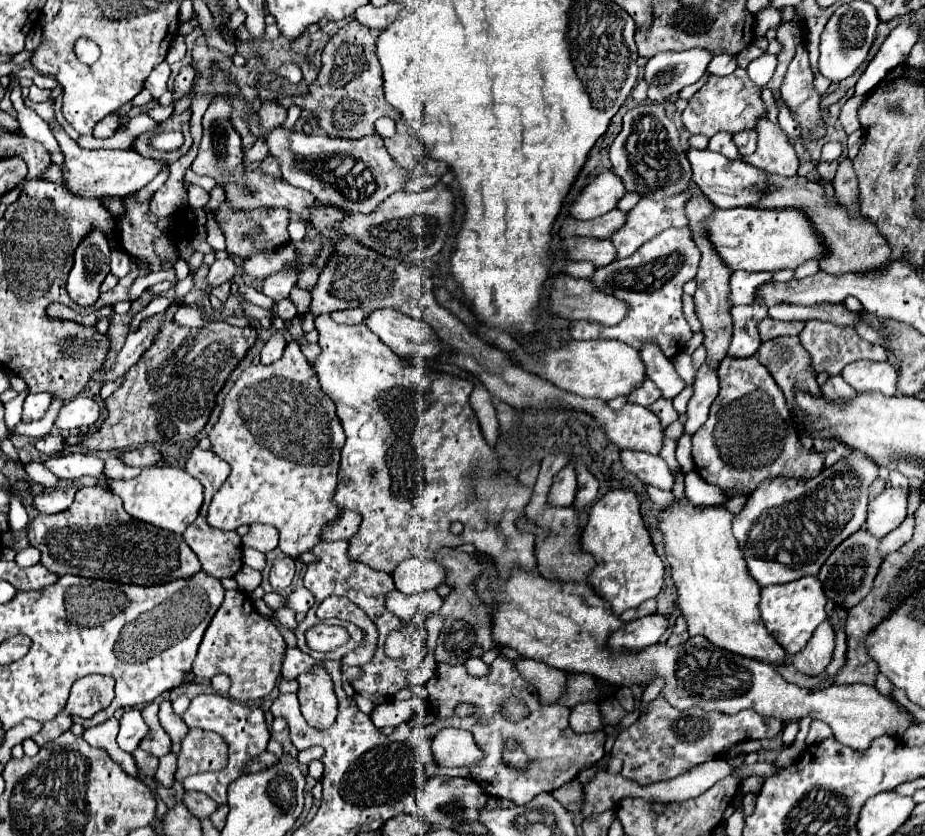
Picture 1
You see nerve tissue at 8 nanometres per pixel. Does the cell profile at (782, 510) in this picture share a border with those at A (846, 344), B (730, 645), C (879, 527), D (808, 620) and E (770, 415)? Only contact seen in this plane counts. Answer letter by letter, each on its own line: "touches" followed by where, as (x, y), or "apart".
A: apart
B: touches (742, 554)
C: touches (866, 513)
D: touches (790, 580)
E: touches (787, 477)

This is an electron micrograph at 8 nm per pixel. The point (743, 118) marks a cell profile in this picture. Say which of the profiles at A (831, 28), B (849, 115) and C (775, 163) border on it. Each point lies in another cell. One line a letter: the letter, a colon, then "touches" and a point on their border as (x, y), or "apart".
A: apart
B: apart
C: touches (758, 120)

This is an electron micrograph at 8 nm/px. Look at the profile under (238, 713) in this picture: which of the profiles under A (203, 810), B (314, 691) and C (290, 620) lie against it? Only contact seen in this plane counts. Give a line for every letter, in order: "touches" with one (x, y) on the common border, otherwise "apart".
A: touches (210, 798)
B: apart
C: apart

